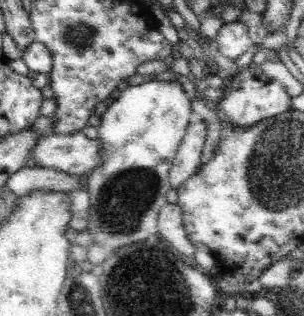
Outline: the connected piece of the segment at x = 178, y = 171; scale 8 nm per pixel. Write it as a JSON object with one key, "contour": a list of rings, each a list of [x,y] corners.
{"contour":[[[195,118],[188,125],[169,170],[169,188],[178,189],[198,171],[205,140],[207,140],[207,126],[207,122],[201,118]]]}

